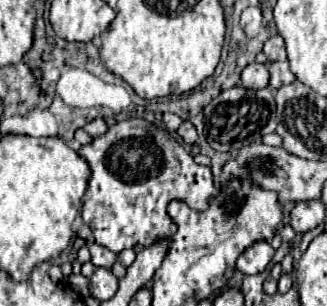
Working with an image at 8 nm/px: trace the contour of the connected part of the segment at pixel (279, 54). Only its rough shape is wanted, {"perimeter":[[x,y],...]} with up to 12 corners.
{"perimeter":[[280,35],[264,43],[270,63],[286,61],[286,45]]}

